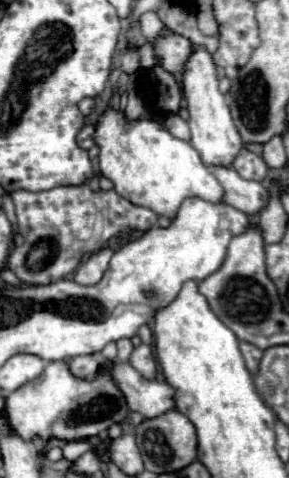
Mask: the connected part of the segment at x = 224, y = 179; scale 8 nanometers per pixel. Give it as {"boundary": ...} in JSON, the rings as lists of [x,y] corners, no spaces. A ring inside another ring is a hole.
{"boundary":[[[218,166],[218,168],[212,168],[212,174],[218,178],[222,188],[226,190],[224,202],[230,204],[232,208],[236,208],[248,216],[256,216],[266,208],[270,192],[262,182],[244,180],[234,168]]]}

